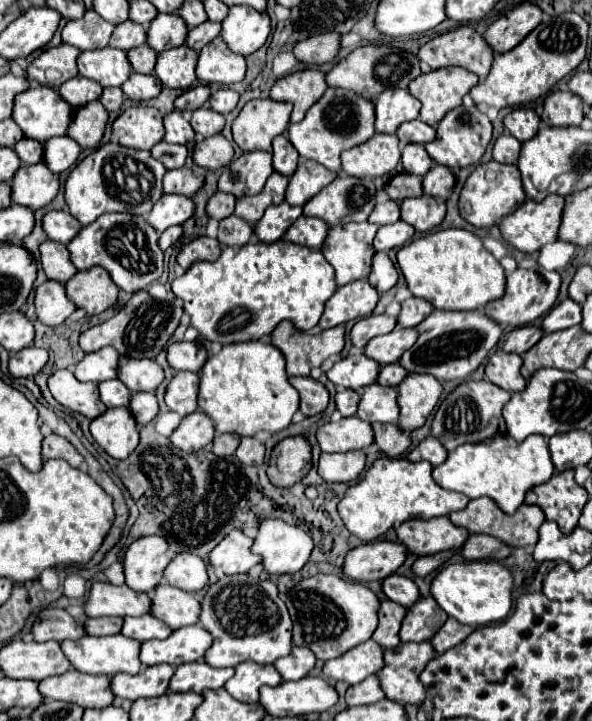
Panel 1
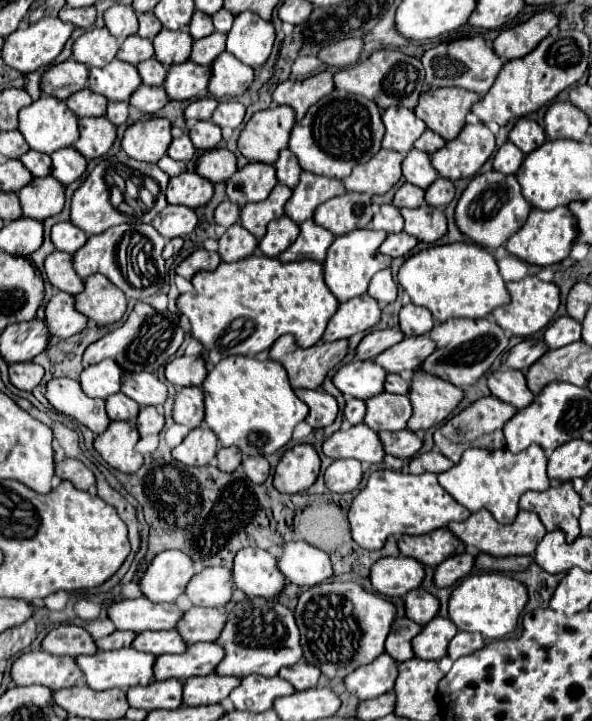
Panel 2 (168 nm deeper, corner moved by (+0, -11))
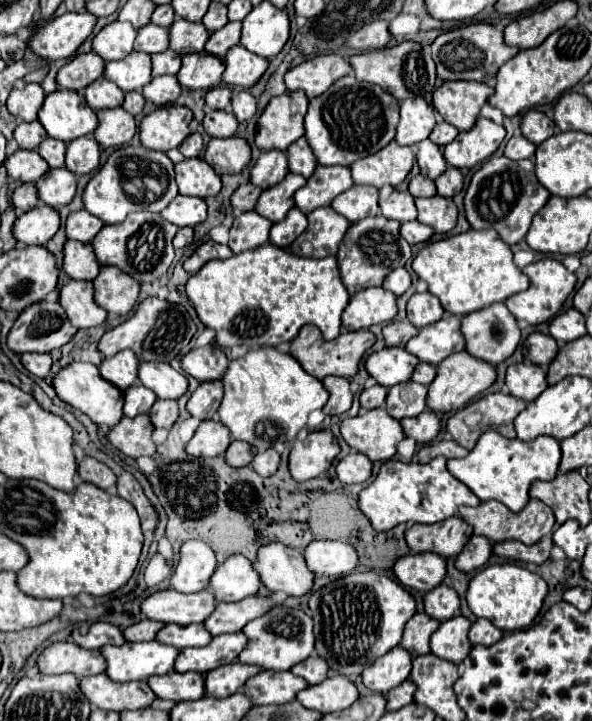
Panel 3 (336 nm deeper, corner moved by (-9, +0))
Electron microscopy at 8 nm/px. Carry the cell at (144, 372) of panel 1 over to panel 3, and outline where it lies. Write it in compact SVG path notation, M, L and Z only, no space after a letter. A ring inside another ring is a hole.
M164 362L140 364L138 378L158 398L180 398L188 390L186 376L176 372L170 364Z

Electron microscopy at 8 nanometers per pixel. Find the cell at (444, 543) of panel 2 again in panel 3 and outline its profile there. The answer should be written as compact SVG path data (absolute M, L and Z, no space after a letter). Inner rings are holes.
M458 516L436 524L414 524L406 530L406 542L412 552L434 552L444 558L458 556L470 536L470 524Z

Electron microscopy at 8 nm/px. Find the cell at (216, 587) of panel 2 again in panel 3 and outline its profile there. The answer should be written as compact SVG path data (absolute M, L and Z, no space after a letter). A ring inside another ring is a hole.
M234 554L218 564L208 586L218 602L238 602L258 592L260 578L246 556Z

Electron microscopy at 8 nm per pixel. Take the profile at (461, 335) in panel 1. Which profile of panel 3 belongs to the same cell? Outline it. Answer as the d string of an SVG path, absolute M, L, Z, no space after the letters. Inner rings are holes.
M492 304L482 310L470 312L462 318L462 334L466 340L466 352L478 360L484 360L492 366L506 360L520 342L520 328L516 324L516 318L510 314L506 304Z

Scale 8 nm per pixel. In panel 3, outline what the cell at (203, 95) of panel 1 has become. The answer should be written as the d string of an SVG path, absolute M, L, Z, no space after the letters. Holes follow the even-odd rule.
M216 86L216 88L208 90L208 94L206 94L206 104L208 104L210 108L222 110L222 108L228 108L230 98L232 98L232 90L230 90L230 88L226 88L226 86Z

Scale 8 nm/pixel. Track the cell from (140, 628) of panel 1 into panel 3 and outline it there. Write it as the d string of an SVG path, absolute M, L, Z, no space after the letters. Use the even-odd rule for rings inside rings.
M166 624L162 630L158 630L156 640L182 650L188 646L206 646L212 640L212 636L210 632L206 632L204 624L188 624L188 626Z

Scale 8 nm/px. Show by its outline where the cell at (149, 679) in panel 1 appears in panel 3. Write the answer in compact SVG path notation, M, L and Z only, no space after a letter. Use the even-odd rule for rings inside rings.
M168 672L164 676L150 676L148 686L156 694L156 698L184 702L198 700L204 696L204 674L200 672Z

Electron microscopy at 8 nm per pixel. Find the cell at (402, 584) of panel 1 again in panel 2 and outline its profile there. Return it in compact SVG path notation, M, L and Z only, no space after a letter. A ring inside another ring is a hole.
M413 589L405 597L405 613L419 625L427 625L439 611L439 601L425 589Z

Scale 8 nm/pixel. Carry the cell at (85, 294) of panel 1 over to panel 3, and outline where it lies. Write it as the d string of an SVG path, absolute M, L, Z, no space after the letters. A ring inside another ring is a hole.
M102 266L94 280L94 300L106 312L126 316L138 300L140 284L116 266Z

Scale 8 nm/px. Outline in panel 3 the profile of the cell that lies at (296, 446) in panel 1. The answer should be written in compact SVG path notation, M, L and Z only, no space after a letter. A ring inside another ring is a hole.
M310 432L304 442L296 442L290 452L290 474L294 480L304 482L318 478L328 470L332 460L338 456L340 446L332 432Z

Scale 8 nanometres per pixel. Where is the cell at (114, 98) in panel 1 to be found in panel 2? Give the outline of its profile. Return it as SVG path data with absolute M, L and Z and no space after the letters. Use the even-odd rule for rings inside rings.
M121 101L121 103L109 103L107 107L107 119L113 123L113 125L121 125L127 121L127 113L129 111L129 103L127 101Z

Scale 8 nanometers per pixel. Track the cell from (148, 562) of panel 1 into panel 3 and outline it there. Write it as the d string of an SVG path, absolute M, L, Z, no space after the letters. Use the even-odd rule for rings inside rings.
M188 540L180 548L180 560L174 568L170 584L178 592L200 592L214 574L214 552L200 540Z

